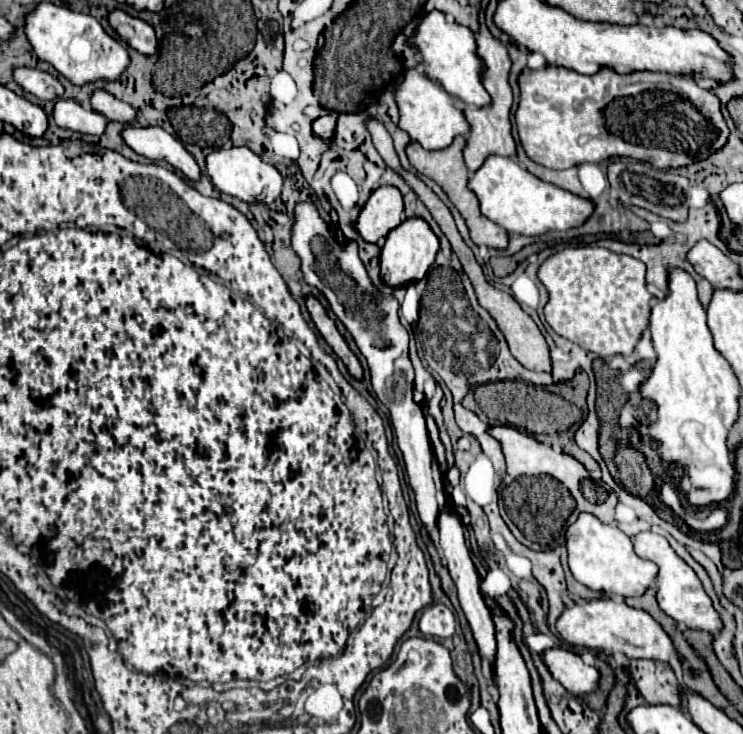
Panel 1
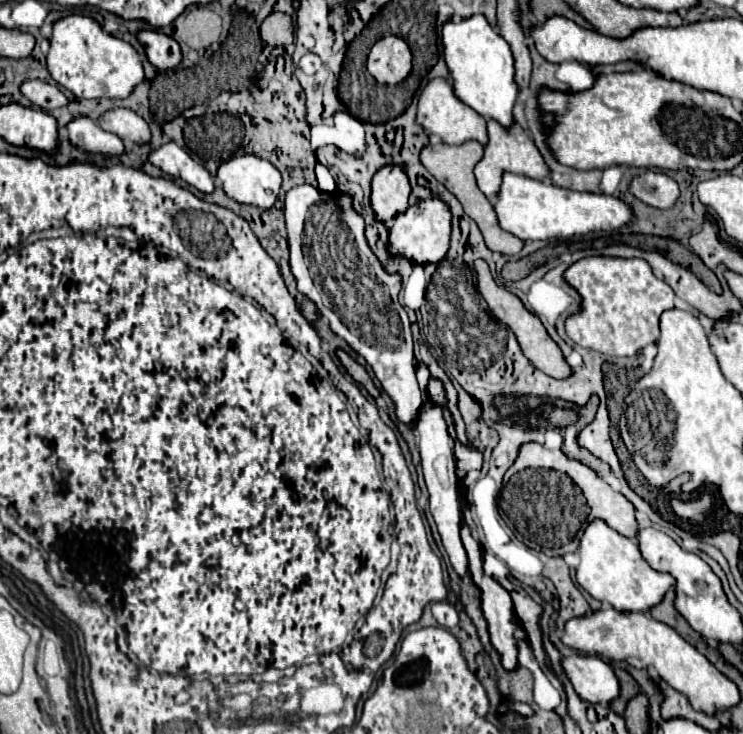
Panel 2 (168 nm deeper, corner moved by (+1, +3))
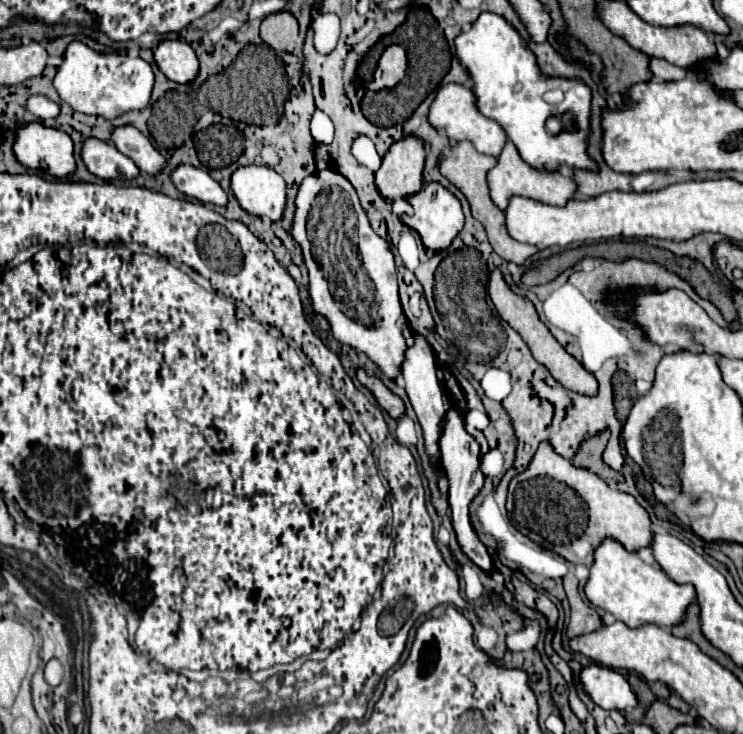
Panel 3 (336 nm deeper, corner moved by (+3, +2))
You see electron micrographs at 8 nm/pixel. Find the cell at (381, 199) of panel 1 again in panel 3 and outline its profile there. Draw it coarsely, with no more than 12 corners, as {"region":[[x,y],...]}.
{"region":[[391,144],[375,184],[397,200],[421,190],[425,144]]}

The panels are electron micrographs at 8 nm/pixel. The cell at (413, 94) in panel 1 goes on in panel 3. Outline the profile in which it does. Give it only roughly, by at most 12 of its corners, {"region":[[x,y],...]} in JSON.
{"region":[[443,84],[429,122],[455,142],[499,156],[507,134],[479,112],[475,92]]}

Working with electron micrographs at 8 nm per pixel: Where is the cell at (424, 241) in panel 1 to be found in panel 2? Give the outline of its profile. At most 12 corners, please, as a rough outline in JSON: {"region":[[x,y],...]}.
{"region":[[425,199],[395,217],[387,251],[415,265],[449,249],[449,207]]}

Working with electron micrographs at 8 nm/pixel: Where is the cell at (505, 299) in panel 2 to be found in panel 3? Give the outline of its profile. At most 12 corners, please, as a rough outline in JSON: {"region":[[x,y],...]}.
{"region":[[501,270],[487,290],[499,316],[567,390],[595,396],[595,376],[553,338]]}

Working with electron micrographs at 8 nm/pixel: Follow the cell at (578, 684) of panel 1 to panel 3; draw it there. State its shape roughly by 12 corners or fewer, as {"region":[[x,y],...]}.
{"region":[[591,664],[585,692],[605,710],[629,710],[637,696],[623,674]]}

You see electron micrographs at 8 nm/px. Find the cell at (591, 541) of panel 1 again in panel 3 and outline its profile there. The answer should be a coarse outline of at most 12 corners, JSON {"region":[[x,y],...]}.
{"region":[[611,538],[585,594],[629,628],[671,628],[697,600]]}

